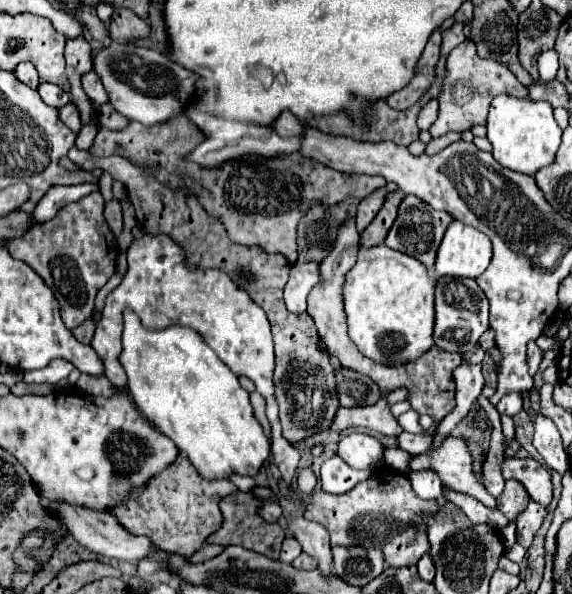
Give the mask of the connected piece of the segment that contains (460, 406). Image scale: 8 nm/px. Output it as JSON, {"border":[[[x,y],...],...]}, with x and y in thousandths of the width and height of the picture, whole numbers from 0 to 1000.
{"border":[[[811,609],[801,620],[790,623],[794,643],[797,646],[797,684],[769,714],[766,731],[759,734],[757,747],[769,747],[776,734],[783,734],[797,714],[822,694],[825,677],[832,673],[832,667],[843,660],[846,653],[846,636],[843,636],[843,613],[822,613]]]}

